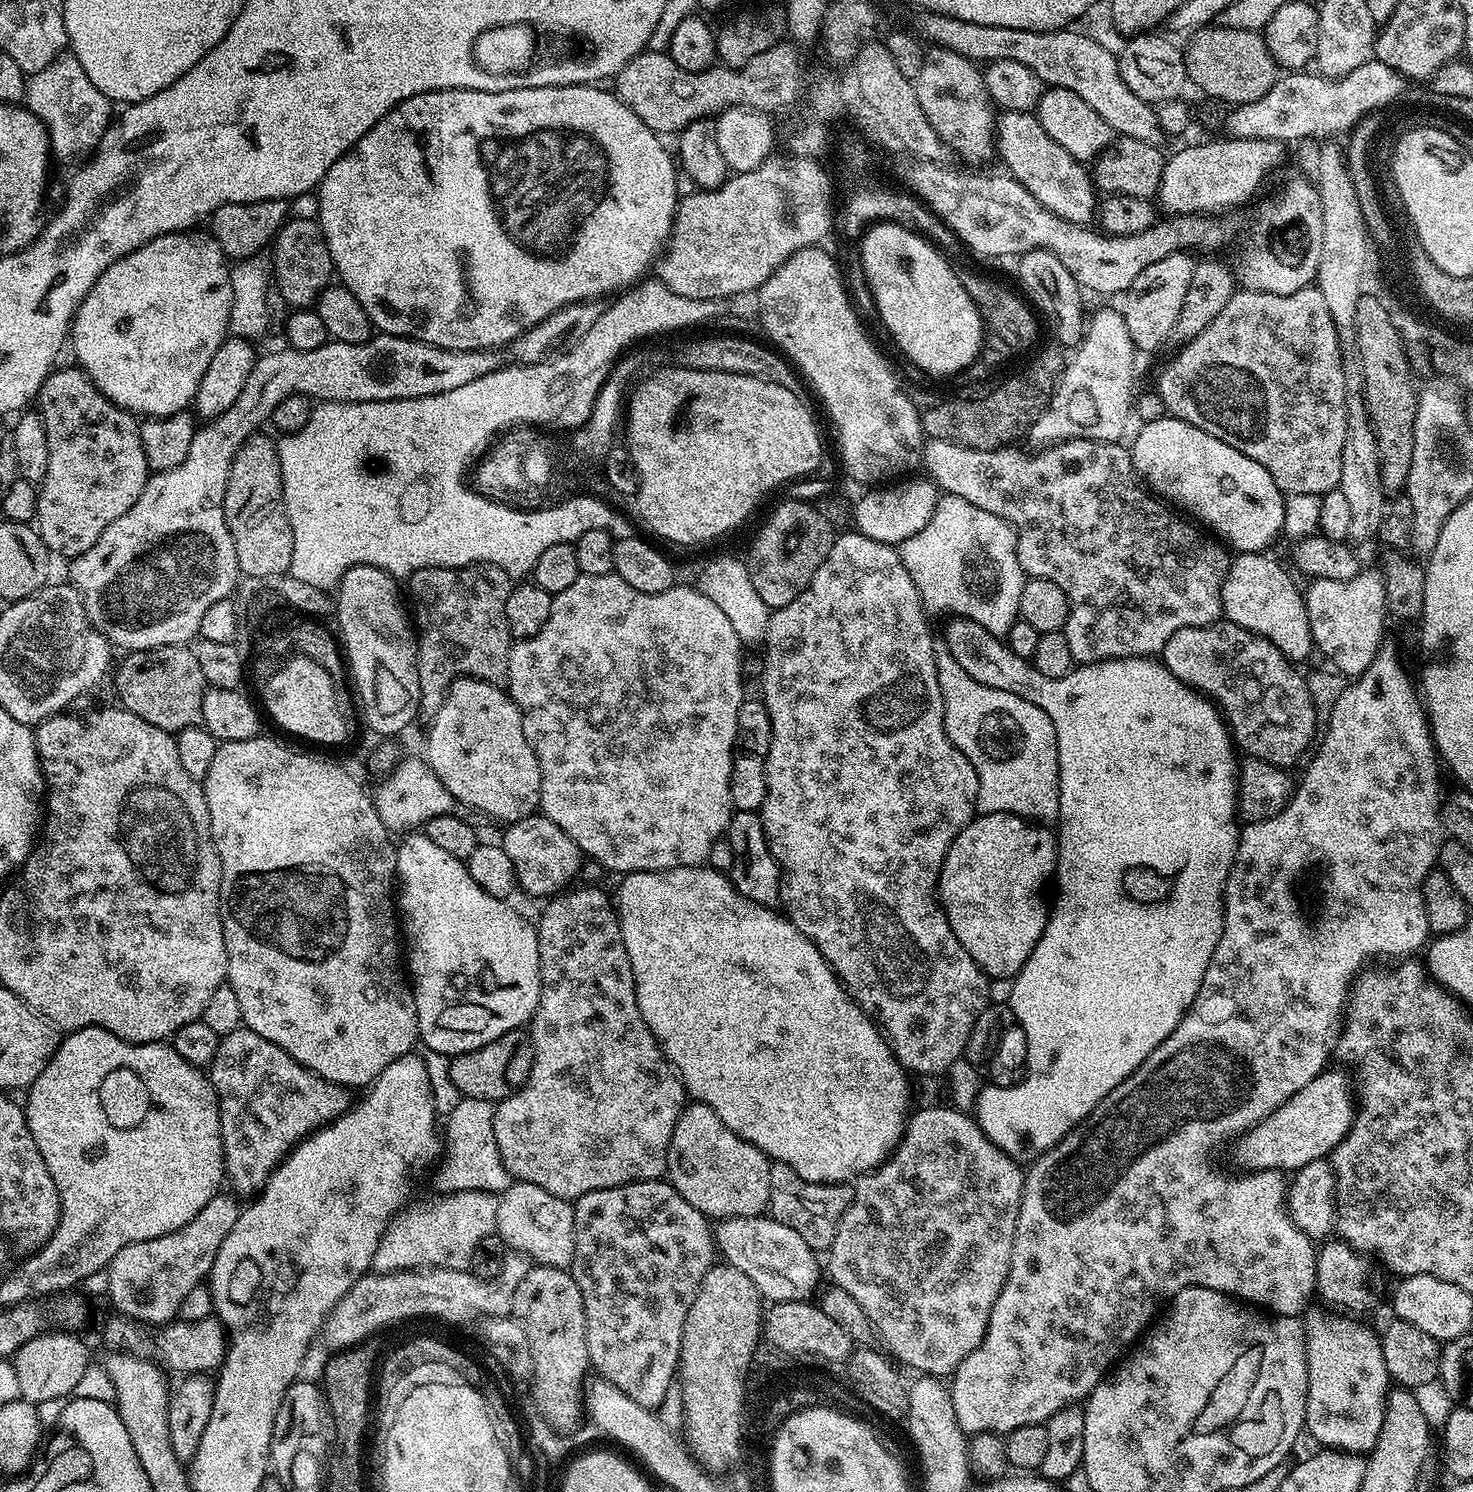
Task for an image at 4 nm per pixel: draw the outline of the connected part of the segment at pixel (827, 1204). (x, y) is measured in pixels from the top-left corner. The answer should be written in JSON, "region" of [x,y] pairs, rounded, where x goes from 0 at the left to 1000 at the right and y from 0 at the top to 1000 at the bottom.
{"region":[[[525,779],[523,784],[523,806],[521,806],[524,817],[536,822],[540,824],[544,832],[550,835],[551,838],[559,840],[566,832],[566,827],[569,827],[569,819],[572,819],[572,814],[578,805],[579,794],[556,794],[547,792],[547,790],[542,790],[539,784],[533,780]]]}

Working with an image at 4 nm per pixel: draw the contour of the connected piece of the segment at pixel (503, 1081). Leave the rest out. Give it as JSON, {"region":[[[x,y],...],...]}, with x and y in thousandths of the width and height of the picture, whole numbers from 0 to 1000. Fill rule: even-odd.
{"region":[[[350,689],[341,693],[341,696],[335,696],[335,698],[325,704],[306,708],[305,723],[312,731],[313,735],[339,739],[351,732],[360,723],[363,706],[360,694],[356,689]]]}

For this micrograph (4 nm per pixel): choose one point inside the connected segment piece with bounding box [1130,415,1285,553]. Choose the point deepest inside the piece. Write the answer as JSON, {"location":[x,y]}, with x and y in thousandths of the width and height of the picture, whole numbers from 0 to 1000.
{"location":[837,332]}

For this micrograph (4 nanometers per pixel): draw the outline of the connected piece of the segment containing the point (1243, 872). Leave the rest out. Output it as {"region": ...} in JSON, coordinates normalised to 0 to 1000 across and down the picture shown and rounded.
{"region":[[[944,430],[938,432],[933,444],[930,444],[929,448],[913,460],[911,468],[906,471],[906,476],[900,488],[902,489],[900,491],[898,489],[896,502],[895,499],[890,505],[891,510],[889,507],[888,515],[879,526],[874,540],[865,548],[847,551],[841,556],[839,574],[831,595],[831,625],[830,629],[827,629],[824,642],[821,642],[821,647],[819,647],[813,666],[802,685],[800,685],[798,690],[782,704],[775,714],[773,714],[773,717],[770,717],[759,729],[754,731],[748,739],[745,739],[743,744],[733,755],[727,756],[712,772],[700,778],[699,783],[701,784],[697,784],[695,789],[695,800],[692,804],[687,836],[687,848],[680,862],[680,867],[678,867],[678,873],[675,873],[675,878],[672,878],[672,886],[664,905],[659,906],[645,923],[648,948],[654,960],[684,961],[691,958],[691,956],[709,954],[718,948],[718,945],[738,939],[739,935],[747,928],[748,924],[753,922],[762,907],[775,897],[775,893],[788,879],[788,874],[792,875],[796,869],[806,863],[833,866],[842,873],[855,875],[867,882],[882,883],[889,876],[888,871],[891,871],[893,865],[895,836],[891,829],[887,828],[876,816],[874,811],[875,792],[872,786],[863,783],[856,786],[845,784],[839,787],[842,788],[836,788],[826,781],[826,771],[831,769],[833,770],[854,752],[878,736],[878,733],[881,733],[887,725],[892,725],[892,723],[902,715],[902,710],[905,710],[907,699],[910,697],[916,663],[927,651],[926,645],[931,641],[959,642],[964,635],[964,637],[967,635],[971,623],[964,595],[976,581],[978,567],[982,563],[978,549],[979,512],[962,459],[961,461],[959,459],[950,443],[950,437]]]}

